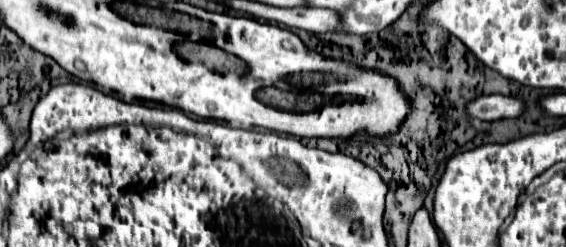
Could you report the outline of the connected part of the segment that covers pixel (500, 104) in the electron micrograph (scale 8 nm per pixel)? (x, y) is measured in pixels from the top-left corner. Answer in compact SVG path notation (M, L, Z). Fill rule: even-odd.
M490 94L478 96L466 104L466 114L478 120L500 120L500 118L518 118L524 110L524 104L518 98Z

